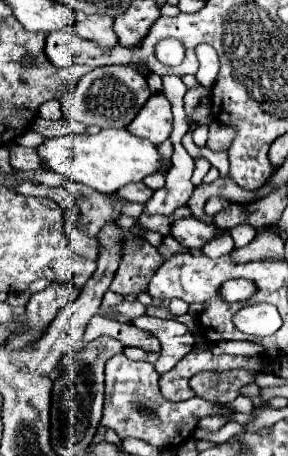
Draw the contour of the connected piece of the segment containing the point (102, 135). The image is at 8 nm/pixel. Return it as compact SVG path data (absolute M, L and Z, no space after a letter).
M123 128L101 130L95 136L77 134L77 136L51 138L45 140L43 146L39 146L39 156L43 156L43 164L49 170L73 178L81 184L87 184L101 194L115 194L125 184L141 182L149 174L165 172L165 160L159 154L159 148L145 138L129 134Z

